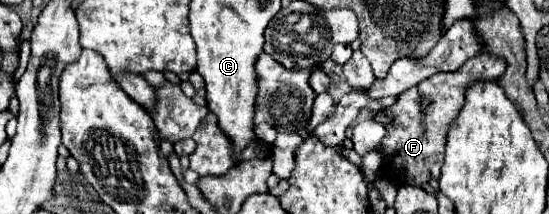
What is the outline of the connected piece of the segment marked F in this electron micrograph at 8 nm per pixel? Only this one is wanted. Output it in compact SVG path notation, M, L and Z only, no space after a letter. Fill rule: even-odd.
M479 53L457 71L435 73L417 87L403 91L397 97L397 103L383 109L383 115L389 115L391 125L381 141L381 177L393 183L403 181L407 185L419 187L423 187L431 179L439 179L445 159L445 135L449 133L451 123L455 123L461 107L465 105L467 87L479 81L493 81L503 71L503 59L491 57L489 53ZM421 99L429 99L429 107L421 109Z

